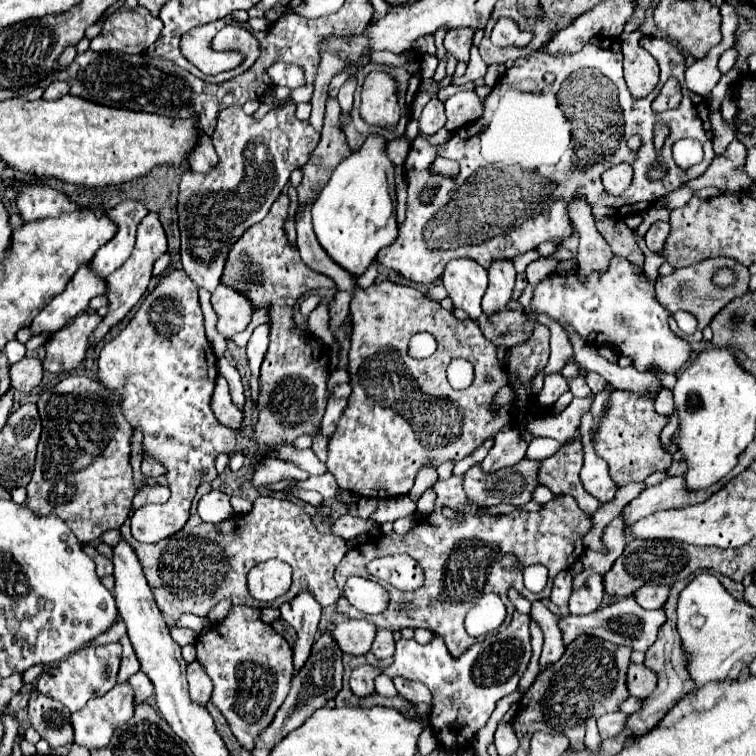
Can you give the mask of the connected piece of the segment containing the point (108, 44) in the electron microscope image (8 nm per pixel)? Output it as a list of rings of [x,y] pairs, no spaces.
[[[141,6],[137,10],[119,10],[107,16],[101,34],[91,40],[91,50],[141,54],[159,38],[161,28],[163,22]]]

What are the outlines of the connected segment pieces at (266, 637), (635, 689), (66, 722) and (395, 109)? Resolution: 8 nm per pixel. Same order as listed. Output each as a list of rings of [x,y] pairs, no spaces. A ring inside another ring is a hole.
[[[233,606],[227,618],[221,624],[209,626],[205,634],[197,636],[197,662],[205,668],[209,678],[213,680],[213,704],[221,710],[221,714],[227,718],[231,732],[235,738],[241,742],[245,750],[251,752],[255,738],[267,724],[271,724],[275,716],[275,708],[279,708],[289,692],[291,676],[293,676],[293,650],[287,644],[287,640],[275,632],[269,624],[261,620],[261,610],[259,608],[249,608],[249,606]]]
[[[629,664],[627,668],[627,690],[635,698],[645,698],[655,688],[655,672],[651,672],[645,664]]]
[[[37,690],[29,698],[29,722],[31,726],[49,742],[51,748],[73,744],[71,712],[47,696],[39,696]]]
[[[369,72],[363,82],[359,112],[369,126],[393,130],[401,114],[395,78],[391,78],[387,72]]]

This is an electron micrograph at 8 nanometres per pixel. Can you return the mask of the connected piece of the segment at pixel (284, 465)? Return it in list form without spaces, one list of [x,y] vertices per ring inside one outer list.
[[[265,458],[265,460],[259,464],[259,468],[257,468],[257,472],[255,472],[251,484],[253,484],[255,488],[261,488],[261,486],[265,486],[265,484],[269,484],[269,482],[279,482],[279,480],[283,480],[283,478],[305,480],[307,476],[309,476],[309,474],[307,474],[305,470],[301,470],[299,466],[295,466],[293,462],[287,462],[287,460],[281,460],[281,458]]]

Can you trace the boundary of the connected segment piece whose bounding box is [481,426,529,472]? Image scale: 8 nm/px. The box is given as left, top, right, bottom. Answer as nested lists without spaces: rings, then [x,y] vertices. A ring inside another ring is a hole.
[[[505,426],[495,436],[495,446],[489,450],[487,458],[481,462],[481,468],[485,472],[497,472],[505,466],[517,464],[527,450],[527,442],[523,442],[523,436],[519,436],[517,428]]]

